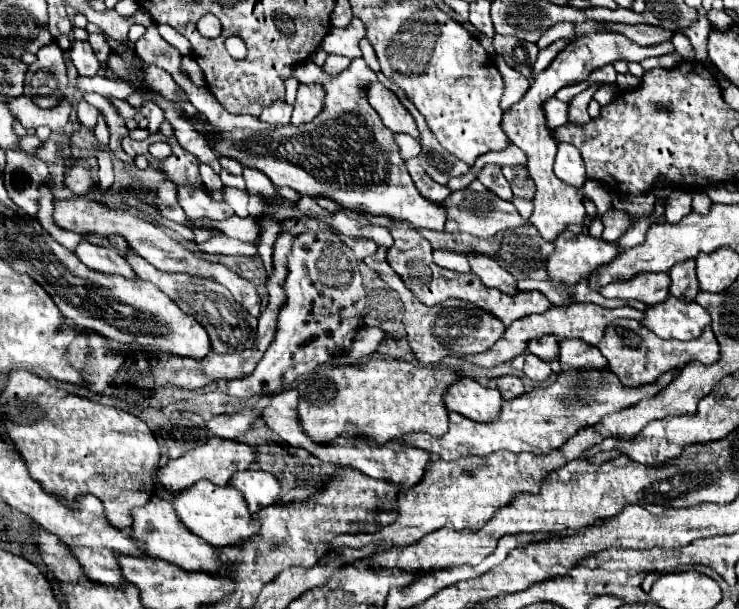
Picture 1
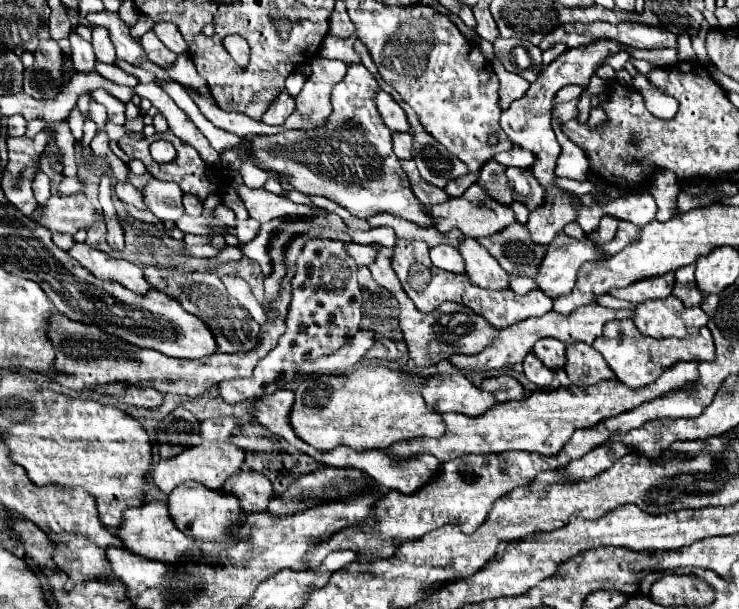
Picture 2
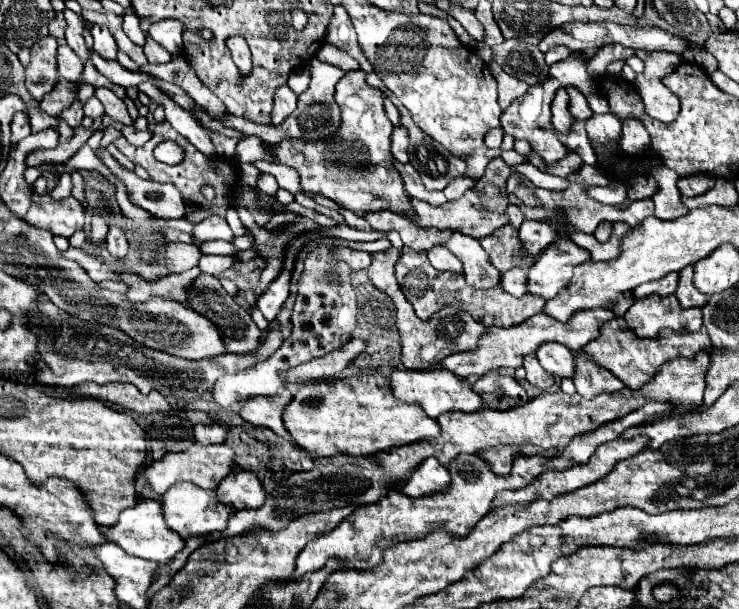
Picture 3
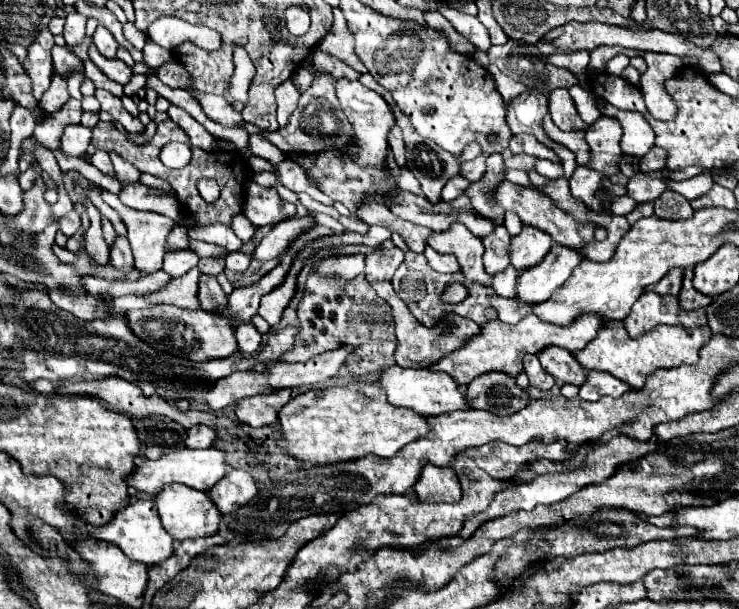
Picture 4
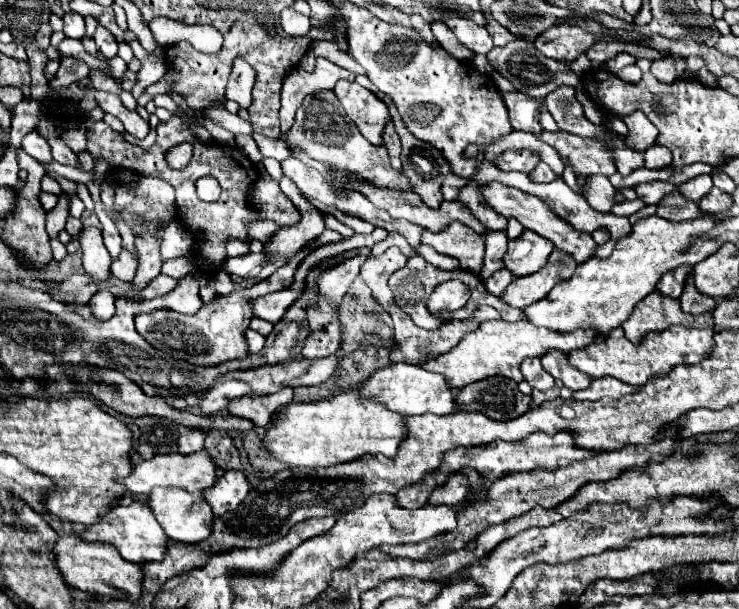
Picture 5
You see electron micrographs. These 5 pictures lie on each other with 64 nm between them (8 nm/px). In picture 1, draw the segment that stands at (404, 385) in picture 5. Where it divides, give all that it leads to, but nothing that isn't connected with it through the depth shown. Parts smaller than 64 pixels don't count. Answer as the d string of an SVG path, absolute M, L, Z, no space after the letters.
M462 378L448 388L444 402L452 412L458 412L474 422L492 424L492 420L500 416L504 400L494 388L484 388L472 378Z

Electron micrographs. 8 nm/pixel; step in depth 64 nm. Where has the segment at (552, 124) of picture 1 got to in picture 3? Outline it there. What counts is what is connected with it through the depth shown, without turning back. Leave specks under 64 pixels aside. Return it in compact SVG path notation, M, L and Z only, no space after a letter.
M567 86L566 89L568 90L570 96L568 109L572 116L576 120L588 120L588 118L592 116L593 112L590 109L584 95L579 92L577 88L574 88L574 86Z

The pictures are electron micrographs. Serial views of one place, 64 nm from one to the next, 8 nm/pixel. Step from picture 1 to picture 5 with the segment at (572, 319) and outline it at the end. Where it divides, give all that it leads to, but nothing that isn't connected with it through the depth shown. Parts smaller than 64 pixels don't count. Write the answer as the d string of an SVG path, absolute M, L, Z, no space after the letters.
M488 320L488 322L482 322L476 332L464 336L464 340L456 348L452 348L450 352L446 352L438 358L424 362L422 368L428 372L444 374L448 384L452 384L452 388L462 388L462 386L468 386L476 380L488 378L488 376L504 376L504 378L520 382L522 380L520 364L524 358L528 358L528 356L540 358L550 348L560 348L564 352L570 352L576 348L586 348L592 340L594 340L592 328L584 328L584 330L578 328L576 332L560 334L560 332L552 332L548 328L532 326L530 320L520 320L514 324L504 322L504 320Z

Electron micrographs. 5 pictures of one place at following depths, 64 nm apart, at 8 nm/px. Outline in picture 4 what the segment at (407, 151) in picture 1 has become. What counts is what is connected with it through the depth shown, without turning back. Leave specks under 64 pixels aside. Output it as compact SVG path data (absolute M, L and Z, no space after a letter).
M394 126L388 134L388 144L390 144L390 150L394 154L394 160L396 164L404 166L404 160L406 160L406 148L404 148L404 138L402 138L402 132L400 132L400 126Z

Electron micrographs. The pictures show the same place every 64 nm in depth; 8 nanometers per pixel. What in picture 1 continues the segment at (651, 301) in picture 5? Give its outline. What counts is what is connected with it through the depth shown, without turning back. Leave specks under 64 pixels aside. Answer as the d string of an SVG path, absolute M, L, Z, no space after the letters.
M668 296L664 302L654 304L646 310L642 324L660 338L692 340L700 336L702 330L710 324L710 316L696 302Z

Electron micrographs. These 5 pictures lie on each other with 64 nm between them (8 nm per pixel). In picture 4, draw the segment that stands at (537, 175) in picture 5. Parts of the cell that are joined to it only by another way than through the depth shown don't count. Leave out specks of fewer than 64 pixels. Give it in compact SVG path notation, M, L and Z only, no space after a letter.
M536 159L535 170L538 174L555 180L564 175L564 169L562 162L554 163L545 159Z

